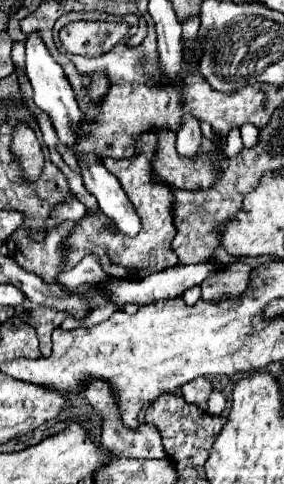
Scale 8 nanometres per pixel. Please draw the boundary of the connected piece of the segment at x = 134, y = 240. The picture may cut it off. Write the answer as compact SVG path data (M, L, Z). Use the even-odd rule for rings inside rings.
M148 131L146 135L142 135L142 139L138 139L138 143L134 147L134 155L130 159L102 159L104 167L120 181L122 189L130 197L134 211L138 211L138 217L142 219L142 231L136 237L130 237L130 243L128 243L128 239L118 231L118 227L114 227L114 223L110 219L106 219L106 215L100 215L100 211L86 213L74 225L72 233L62 241L62 247L66 249L62 271L72 269L88 253L98 255L104 273L108 277L116 277L116 279L128 279L132 275L148 277L150 273L178 265L178 257L170 249L170 243L176 235L176 227L172 221L174 197L172 197L172 191L168 185L150 181L152 177L156 179L156 175L152 173L152 159L154 159L154 151L156 151L156 141L158 141L156 133Z

